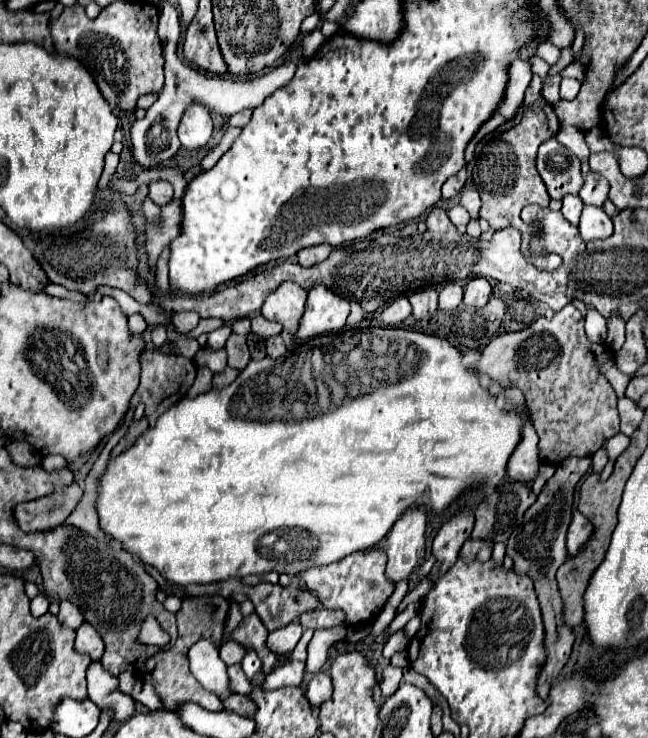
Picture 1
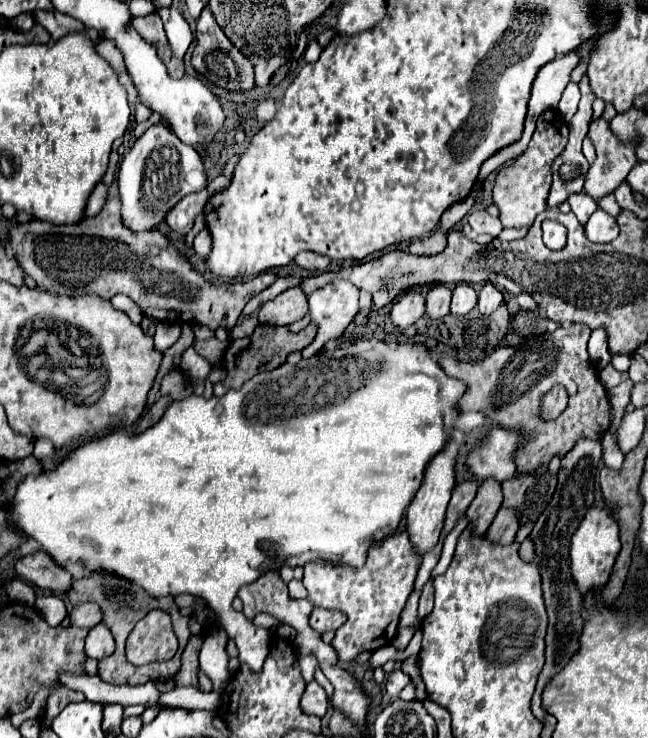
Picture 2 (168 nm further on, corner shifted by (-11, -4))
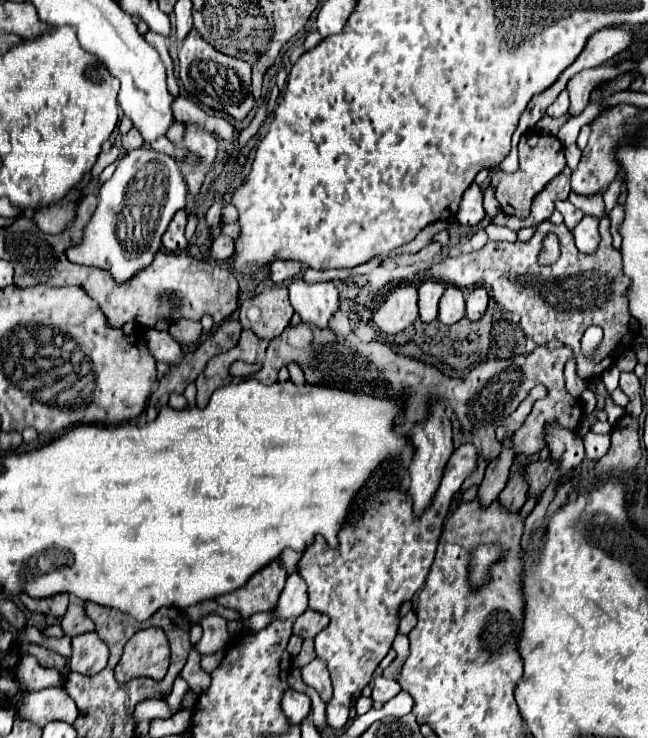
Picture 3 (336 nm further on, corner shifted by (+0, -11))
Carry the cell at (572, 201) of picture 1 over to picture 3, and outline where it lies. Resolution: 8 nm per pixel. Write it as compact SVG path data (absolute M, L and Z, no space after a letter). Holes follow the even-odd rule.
M556 201L556 209L564 215L564 225L572 231L584 217L584 213L580 209L576 209L570 201Z

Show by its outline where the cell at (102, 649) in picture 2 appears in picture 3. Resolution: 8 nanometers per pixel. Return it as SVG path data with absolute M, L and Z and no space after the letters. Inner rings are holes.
M84 633L72 639L70 669L84 675L94 675L108 663L108 647L96 633Z

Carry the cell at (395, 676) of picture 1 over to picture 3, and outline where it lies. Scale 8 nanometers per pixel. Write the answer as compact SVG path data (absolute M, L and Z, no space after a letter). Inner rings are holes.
M376 677L374 679L374 689L372 689L372 699L376 703L386 703L390 701L394 695L400 693L400 683L386 679L386 677Z

